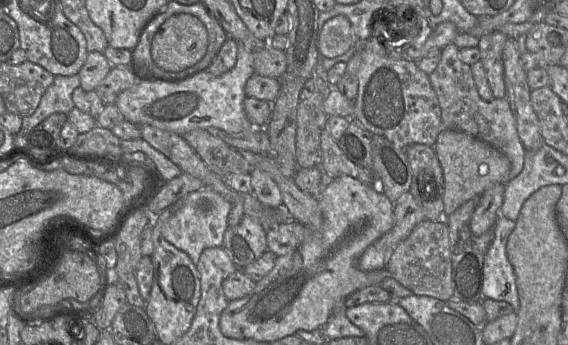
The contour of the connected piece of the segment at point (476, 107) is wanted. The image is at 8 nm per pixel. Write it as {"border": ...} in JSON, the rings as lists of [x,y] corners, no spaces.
{"border":[[[451,43],[441,50],[436,69],[429,75],[429,81],[437,95],[444,129],[458,130],[476,137],[502,153],[511,162],[509,180],[520,174],[524,166],[526,150],[518,136],[515,117],[506,98],[483,100],[476,88],[471,66],[459,58],[459,48]]]}

